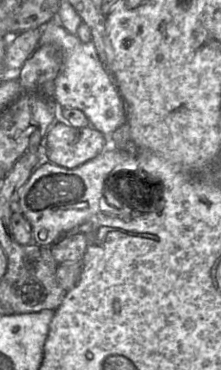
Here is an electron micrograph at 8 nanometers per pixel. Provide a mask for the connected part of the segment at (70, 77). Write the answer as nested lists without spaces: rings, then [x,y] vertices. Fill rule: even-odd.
[[[57,16],[54,17],[53,19],[51,19],[50,21],[48,21],[46,24],[42,25],[40,27],[40,29],[41,29],[41,38],[40,38],[39,46],[44,45],[44,44],[56,44],[62,49],[62,51],[64,53],[64,65],[63,65],[62,71],[55,79],[55,86],[54,86],[55,98],[56,98],[58,104],[62,108],[76,108],[76,109],[81,110],[88,118],[88,120],[90,122],[90,126],[94,127],[95,129],[97,129],[101,133],[103,133],[109,139],[109,145],[111,145],[110,139],[111,139],[112,134],[120,126],[122,126],[123,124],[126,124],[126,109],[125,109],[124,101],[123,101],[123,99],[122,99],[122,97],[114,83],[114,80],[112,79],[111,74],[106,70],[106,68],[103,66],[103,64],[101,63],[101,61],[99,59],[99,56],[97,54],[97,51],[96,51],[93,41],[90,41],[88,43],[81,42],[77,35],[70,34],[69,32],[67,32],[64,29],[64,27],[61,25]]]

